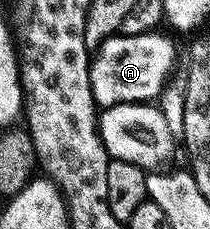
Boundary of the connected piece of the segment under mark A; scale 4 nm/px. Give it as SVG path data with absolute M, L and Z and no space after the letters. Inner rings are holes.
M160 31L126 35L119 32L106 38L91 54L88 74L92 97L97 106L124 105L133 103L152 103L159 98L165 86L169 84L168 72L172 69L172 60L176 51L172 41L163 37Z

